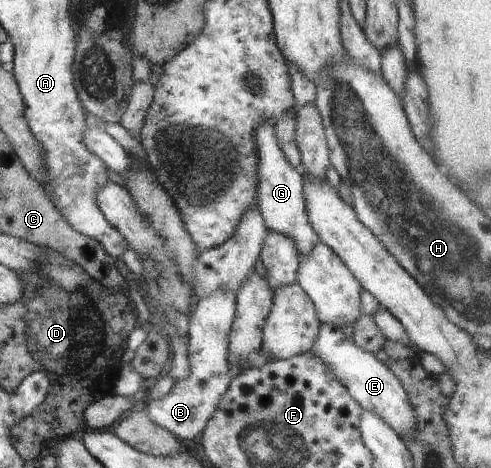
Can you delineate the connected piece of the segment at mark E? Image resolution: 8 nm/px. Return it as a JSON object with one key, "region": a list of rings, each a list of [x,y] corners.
{"region":[[[321,323],[320,333],[316,338],[316,345],[312,347],[312,353],[332,369],[336,379],[348,389],[348,393],[361,405],[366,411],[376,413],[388,427],[401,437],[414,435],[416,429],[416,413],[402,383],[396,379],[396,376],[376,358],[373,353],[366,353],[363,349],[358,349],[354,340],[346,339],[343,329]]]}

